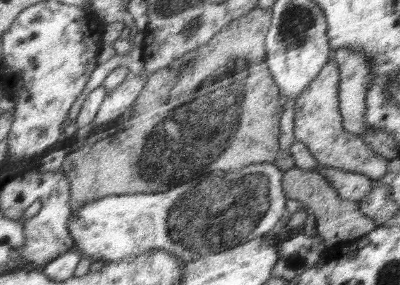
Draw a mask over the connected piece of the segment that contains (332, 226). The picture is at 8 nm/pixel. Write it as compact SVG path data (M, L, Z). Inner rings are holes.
M296 167L285 173L285 190L291 199L307 202L307 209L319 216L319 235L323 237L326 248L344 245L372 233L380 225L361 210L361 202L345 200L335 185L324 174Z

